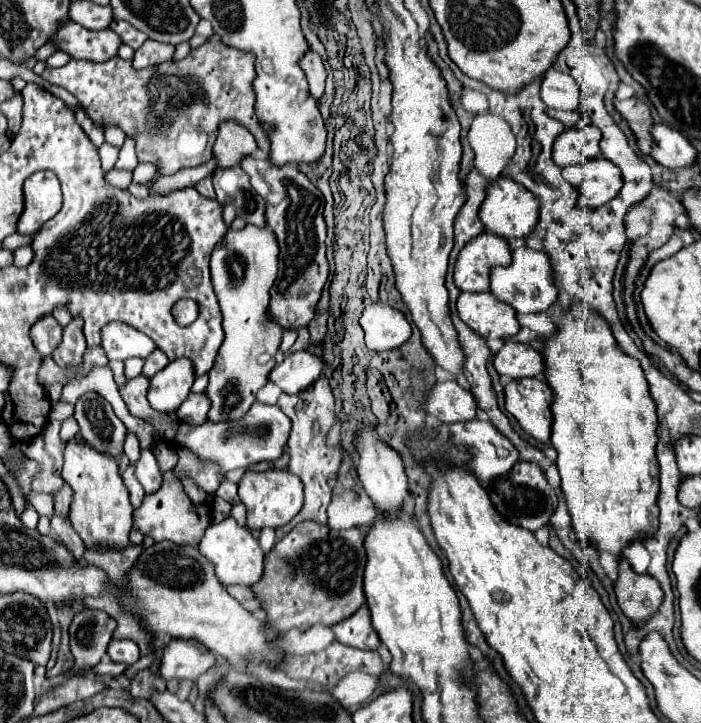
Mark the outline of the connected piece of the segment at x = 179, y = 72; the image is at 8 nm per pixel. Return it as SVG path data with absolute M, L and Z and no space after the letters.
M207 41L191 49L181 61L167 61L139 71L129 61L113 57L103 63L69 61L59 69L45 69L41 77L73 93L97 127L121 127L125 135L135 139L139 163L153 163L161 175L207 163L223 121L237 121L253 133L262 151L270 149L259 121L255 121L251 55L239 53L239 49L231 49L221 41Z

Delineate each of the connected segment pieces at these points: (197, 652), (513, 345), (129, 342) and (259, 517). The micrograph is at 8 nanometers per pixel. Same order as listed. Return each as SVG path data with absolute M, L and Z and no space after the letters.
M171 639L169 645L163 649L159 675L165 681L171 679L195 681L213 665L215 665L215 655L205 647L201 647L197 641Z
M505 341L503 349L493 357L493 365L499 375L507 375L511 379L543 377L545 373L541 351L517 341Z
M109 321L107 325L101 327L101 347L109 361L113 359L125 361L129 357L145 359L155 349L149 337L121 321Z
M247 471L239 481L239 499L247 507L247 527L249 529L263 529L263 527L281 527L289 523L303 507L303 483L289 471L265 471L265 473L251 473Z

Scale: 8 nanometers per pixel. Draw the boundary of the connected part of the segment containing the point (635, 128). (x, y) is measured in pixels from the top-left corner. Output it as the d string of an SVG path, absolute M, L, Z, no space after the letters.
M637 97L631 99L615 99L613 101L615 109L621 113L621 117L627 121L629 129L633 131L635 139L637 139L637 147L641 149L643 155L649 155L651 151L651 135L649 135L649 127L653 125L651 113L649 113L649 105L639 101Z

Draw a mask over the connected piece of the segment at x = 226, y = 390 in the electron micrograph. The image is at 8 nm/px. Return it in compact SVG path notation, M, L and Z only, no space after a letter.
M247 225L243 231L235 233L229 231L227 237L223 237L223 241L215 247L211 255L211 281L223 313L223 331L225 331L219 355L215 359L213 369L209 371L209 385L205 391L211 399L211 409L209 409L211 421L237 421L239 417L243 417L243 413L247 413L247 409L253 405L257 391L265 385L271 369L275 367L275 355L281 343L281 327L267 315L267 311L269 311L269 289L273 287L277 277L277 255L279 247L275 235L255 225Z

